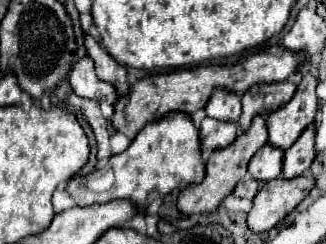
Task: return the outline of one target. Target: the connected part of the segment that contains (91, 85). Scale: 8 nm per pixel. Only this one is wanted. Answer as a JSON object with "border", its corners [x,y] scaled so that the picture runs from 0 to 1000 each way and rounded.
{"border":[[[252,238],[239,246],[209,311],[209,336],[227,369],[227,385],[252,393],[252,402],[276,402],[294,418],[331,418],[350,426],[356,418],[356,369],[350,352],[313,336],[294,295],[288,295],[288,254],[282,238]]]}

